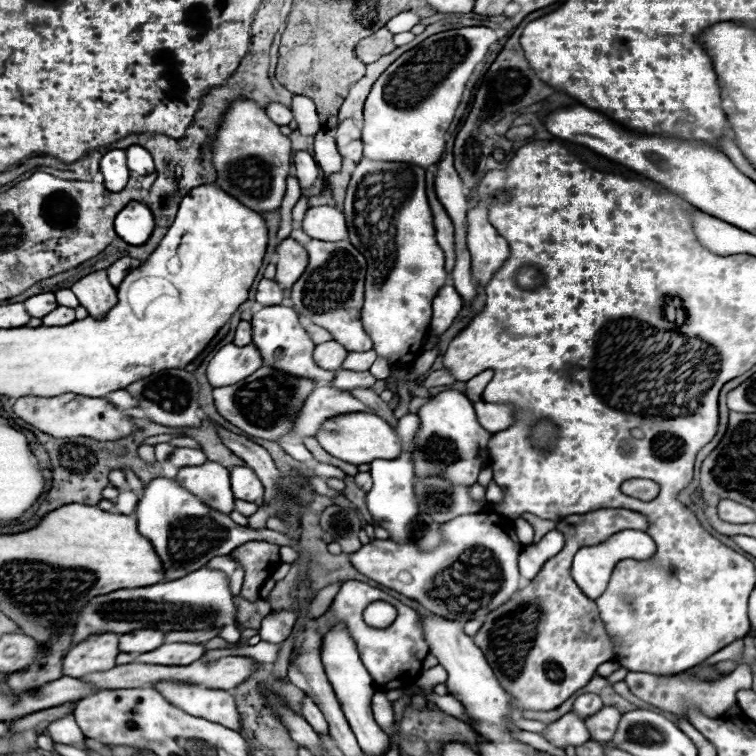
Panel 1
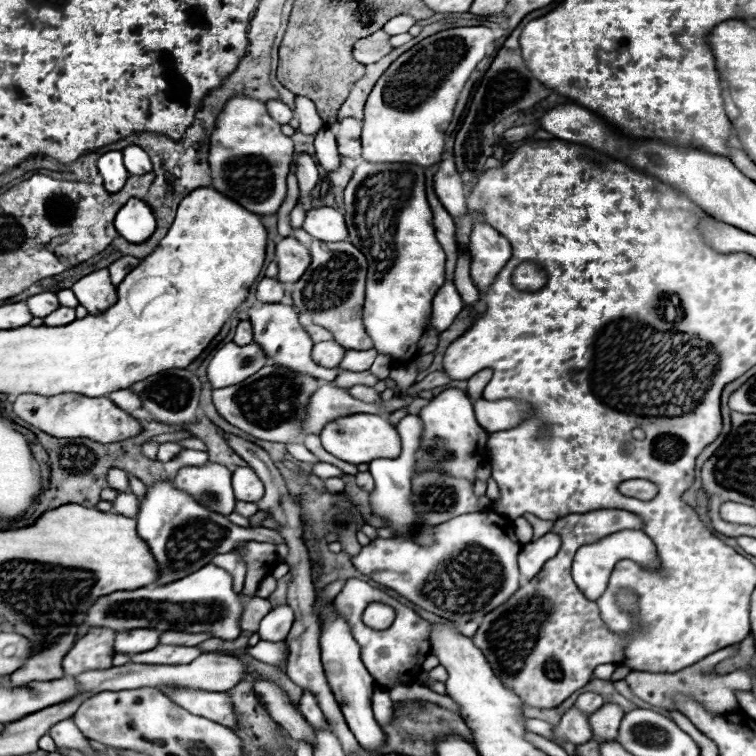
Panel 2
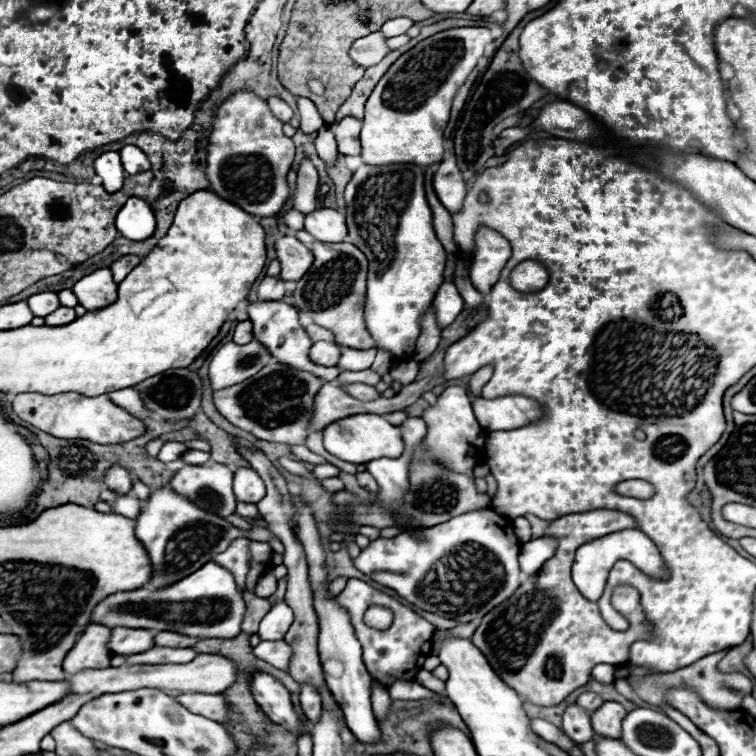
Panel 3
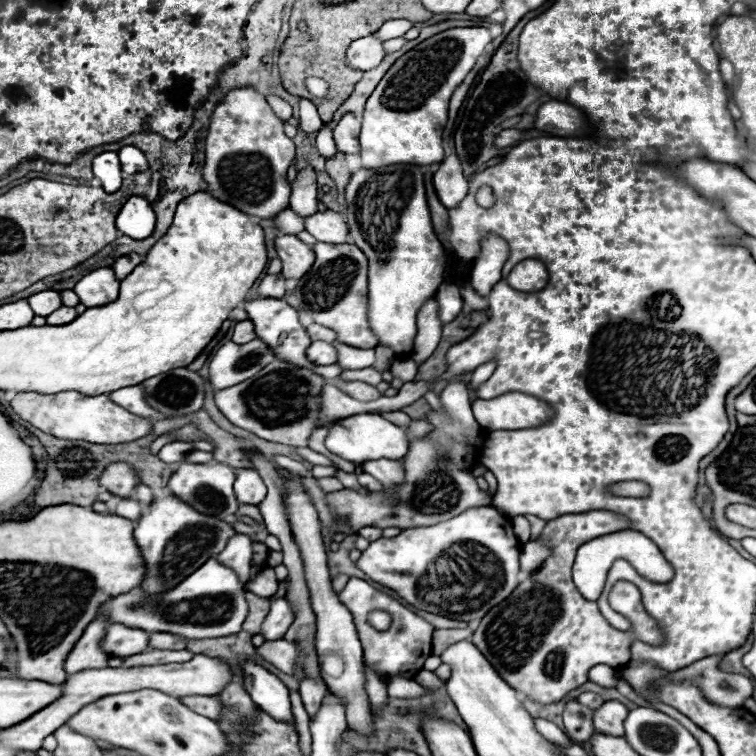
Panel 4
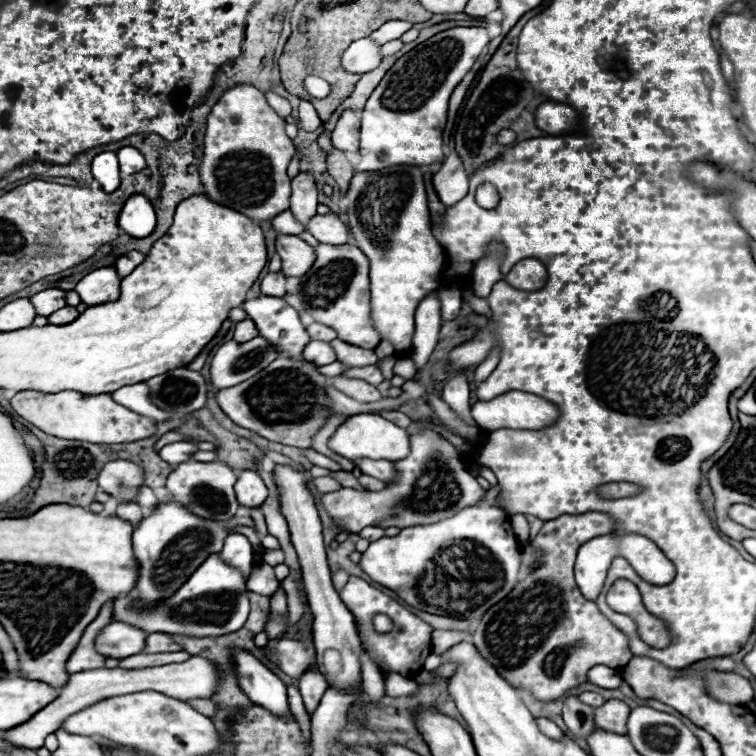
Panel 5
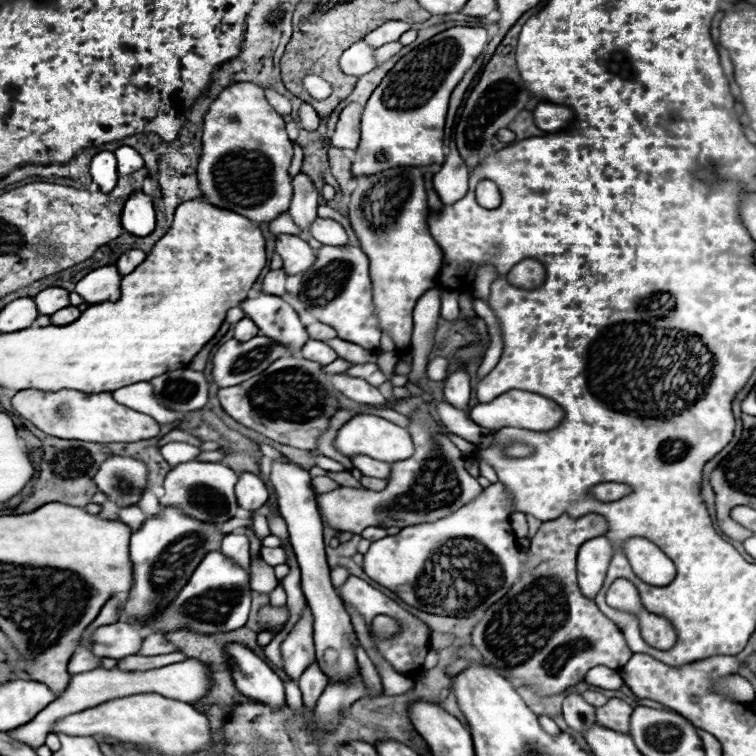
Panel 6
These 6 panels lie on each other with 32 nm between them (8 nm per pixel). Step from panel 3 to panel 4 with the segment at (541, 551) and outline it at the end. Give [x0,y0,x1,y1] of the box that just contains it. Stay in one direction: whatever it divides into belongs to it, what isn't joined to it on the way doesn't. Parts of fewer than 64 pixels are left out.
[520,540,550,574]

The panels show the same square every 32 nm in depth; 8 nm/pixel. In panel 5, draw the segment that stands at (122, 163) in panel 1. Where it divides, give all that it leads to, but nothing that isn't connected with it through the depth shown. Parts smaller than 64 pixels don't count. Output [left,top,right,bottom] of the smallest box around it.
[92,152,120,192]

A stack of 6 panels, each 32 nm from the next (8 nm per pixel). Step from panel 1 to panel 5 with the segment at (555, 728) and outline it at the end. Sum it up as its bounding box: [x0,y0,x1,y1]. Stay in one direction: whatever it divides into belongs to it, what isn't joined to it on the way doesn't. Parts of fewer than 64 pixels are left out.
[564,696,594,738]

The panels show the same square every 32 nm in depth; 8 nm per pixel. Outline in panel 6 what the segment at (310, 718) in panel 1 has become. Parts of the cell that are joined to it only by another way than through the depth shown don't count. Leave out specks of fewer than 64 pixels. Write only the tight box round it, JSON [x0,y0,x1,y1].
[298,662,328,708]

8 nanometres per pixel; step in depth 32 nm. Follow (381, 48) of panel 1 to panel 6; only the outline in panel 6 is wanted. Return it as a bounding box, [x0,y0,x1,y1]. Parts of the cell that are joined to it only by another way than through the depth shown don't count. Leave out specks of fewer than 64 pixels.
[340,40,376,76]

